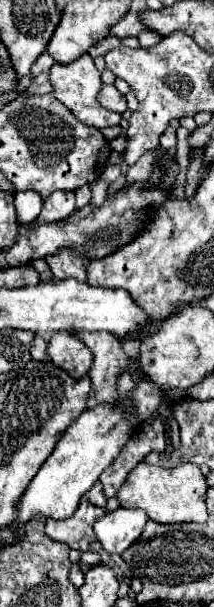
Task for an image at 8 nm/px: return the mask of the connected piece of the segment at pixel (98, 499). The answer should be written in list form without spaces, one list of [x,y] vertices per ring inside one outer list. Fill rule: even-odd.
[[[95,482],[95,486],[93,486],[85,496],[89,498],[91,504],[95,504],[95,506],[99,506],[99,508],[105,508],[105,504],[107,504],[107,498],[105,498],[103,484],[101,484],[101,482]]]

